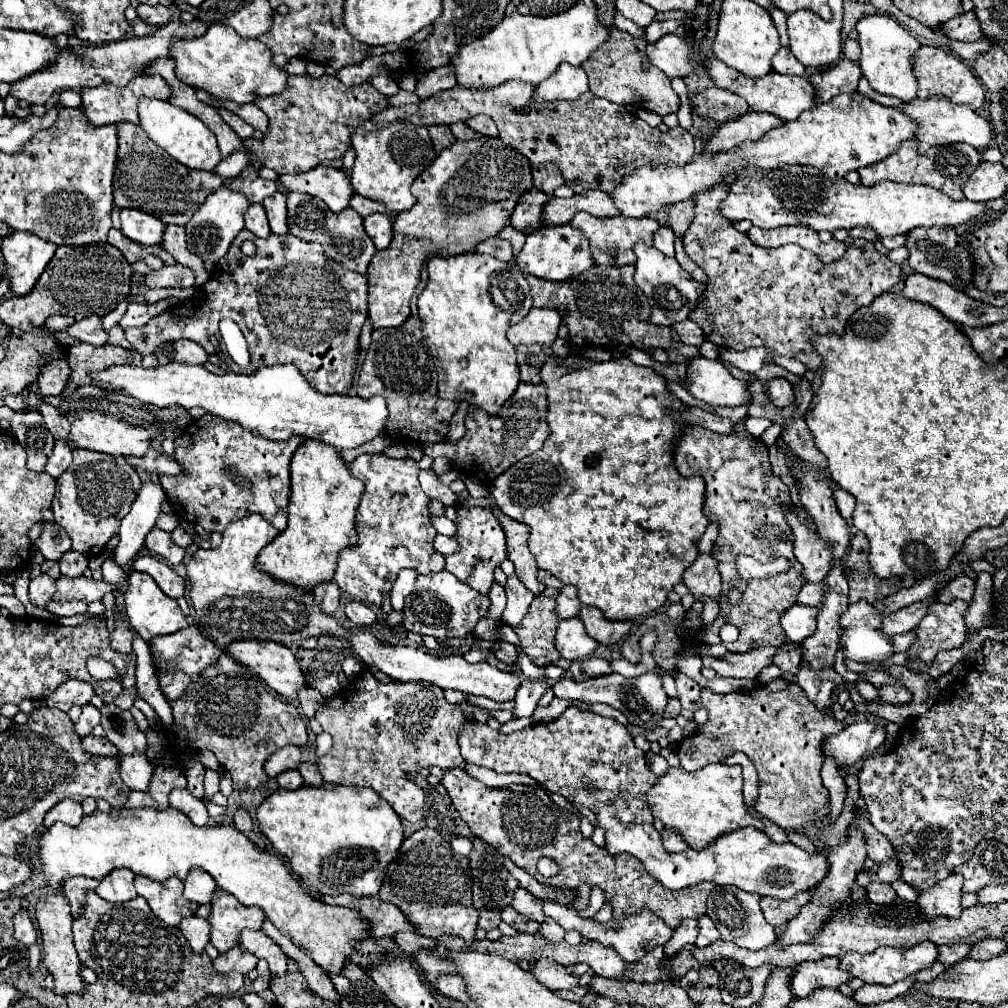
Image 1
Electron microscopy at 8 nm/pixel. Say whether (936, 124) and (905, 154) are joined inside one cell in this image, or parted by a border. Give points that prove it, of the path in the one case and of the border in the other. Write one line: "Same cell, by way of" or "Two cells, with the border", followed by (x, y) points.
Two cells, with the border (912, 139), (915, 139), (916, 143), (918, 143), (916, 151), (920, 155), (926, 154), (932, 147), (957, 142), (966, 142), (981, 152)

